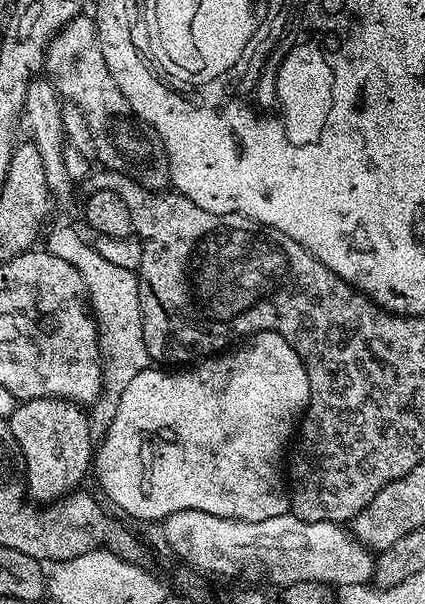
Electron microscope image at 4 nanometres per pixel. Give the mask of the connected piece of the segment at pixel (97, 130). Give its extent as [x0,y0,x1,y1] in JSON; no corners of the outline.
[44,17,170,191]

